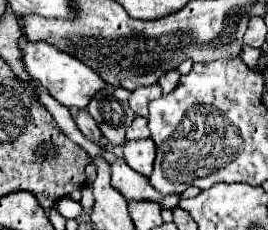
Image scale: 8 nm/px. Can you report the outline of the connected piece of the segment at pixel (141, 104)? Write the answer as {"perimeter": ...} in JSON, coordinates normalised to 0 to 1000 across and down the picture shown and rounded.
{"perimeter":[[[590,365],[552,374],[552,383],[515,383],[485,417],[485,470],[515,504],[552,504],[552,443],[567,443],[567,435],[582,435],[597,417],[604,417],[604,391],[597,391]]]}

